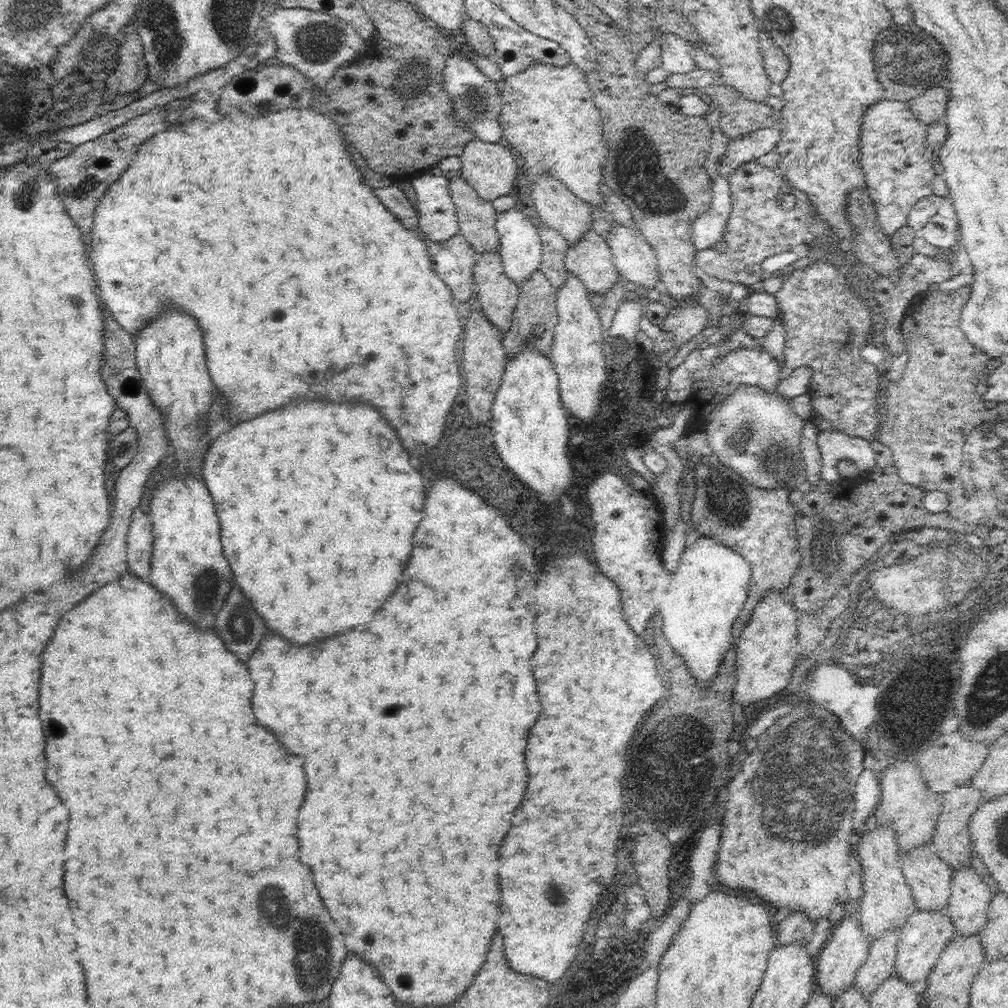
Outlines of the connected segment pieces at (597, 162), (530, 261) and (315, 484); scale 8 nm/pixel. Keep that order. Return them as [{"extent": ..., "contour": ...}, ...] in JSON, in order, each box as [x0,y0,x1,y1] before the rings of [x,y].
[{"extent":[500,63,608,206],"contour":[[[535,63],[506,79],[500,89],[503,142],[524,159],[526,178],[536,182],[549,172],[584,202],[608,206],[601,190],[608,146],[600,111],[582,70],[572,64],[558,68]]]},{"extent":[495,205,543,285],"contour":[[[520,205],[497,213],[495,227],[499,234],[499,253],[504,272],[518,285],[523,284],[533,272],[541,268],[543,252],[536,223],[537,220],[531,211]]]},{"extent":[199,400,424,646],"contour":[[[294,400],[280,410],[258,416],[250,422],[236,424],[230,432],[211,441],[203,455],[203,464],[199,467],[200,477],[214,498],[216,514],[220,516],[222,528],[221,545],[224,556],[230,562],[232,574],[242,588],[242,592],[252,600],[256,612],[262,616],[268,630],[284,636],[296,646],[318,642],[340,634],[346,628],[356,624],[366,624],[380,610],[380,606],[394,594],[400,584],[400,578],[412,552],[412,536],[422,518],[424,510],[424,482],[418,470],[410,466],[408,452],[402,448],[394,428],[384,422],[382,414],[370,404],[334,404],[320,400]]]}]

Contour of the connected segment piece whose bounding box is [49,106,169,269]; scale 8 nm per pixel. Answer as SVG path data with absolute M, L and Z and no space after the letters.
M157 106L151 112L145 112L127 120L122 126L106 132L95 140L80 144L70 154L56 159L49 164L49 172L55 176L57 192L65 204L68 216L75 220L81 230L81 239L85 242L85 250L90 251L89 268L93 268L91 260L91 232L93 227L95 208L106 194L108 187L118 180L119 176L128 168L133 156L138 154L140 147L159 132L164 132L169 123L166 121L165 106Z

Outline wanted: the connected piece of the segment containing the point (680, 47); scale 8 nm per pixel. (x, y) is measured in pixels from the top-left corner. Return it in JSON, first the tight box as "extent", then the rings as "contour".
{"extent":[651,28,697,75],"contour":[[[660,28],[651,30],[658,37],[661,52],[661,67],[672,75],[690,73],[697,66],[693,59],[693,46],[688,41],[678,39],[672,33],[662,33]]]}

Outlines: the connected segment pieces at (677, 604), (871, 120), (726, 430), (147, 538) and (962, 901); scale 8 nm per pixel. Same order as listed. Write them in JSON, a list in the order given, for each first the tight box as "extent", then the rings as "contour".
[{"extent":[658,536,751,687],"contour":[[[693,536],[686,544],[677,568],[670,573],[670,582],[658,612],[663,617],[662,633],[669,645],[686,663],[686,668],[696,679],[700,687],[707,686],[717,675],[725,654],[735,639],[732,637],[732,625],[736,622],[749,595],[751,579],[750,564],[738,552],[720,544],[713,536]]]},{"extent":[861,98,935,236],"contour":[[[885,98],[871,104],[861,122],[861,162],[865,174],[865,186],[877,212],[879,227],[892,236],[899,228],[907,224],[909,210],[926,196],[932,195],[935,175],[932,161],[933,151],[927,143],[929,125],[914,116],[907,101],[886,100]]]},{"extent":[706,386,807,490],"contour":[[[739,386],[728,398],[719,402],[706,418],[706,434],[708,442],[717,449],[720,462],[734,469],[742,478],[752,483],[758,489],[796,490],[804,480],[807,480],[801,451],[801,436],[805,419],[800,418],[793,409],[791,399],[782,396],[777,390],[766,392],[759,386]]]},{"extent":[127,507,153,576],"contour":[[[140,507],[132,512],[127,534],[127,562],[130,570],[140,576],[149,574],[151,567],[153,532],[150,516],[144,514]]]},{"extent":[945,866,993,937],"contour":[[[971,866],[954,871],[951,897],[945,909],[950,915],[954,927],[953,937],[972,936],[984,928],[992,897],[993,894],[988,885],[982,881],[982,875],[978,874]]]}]

